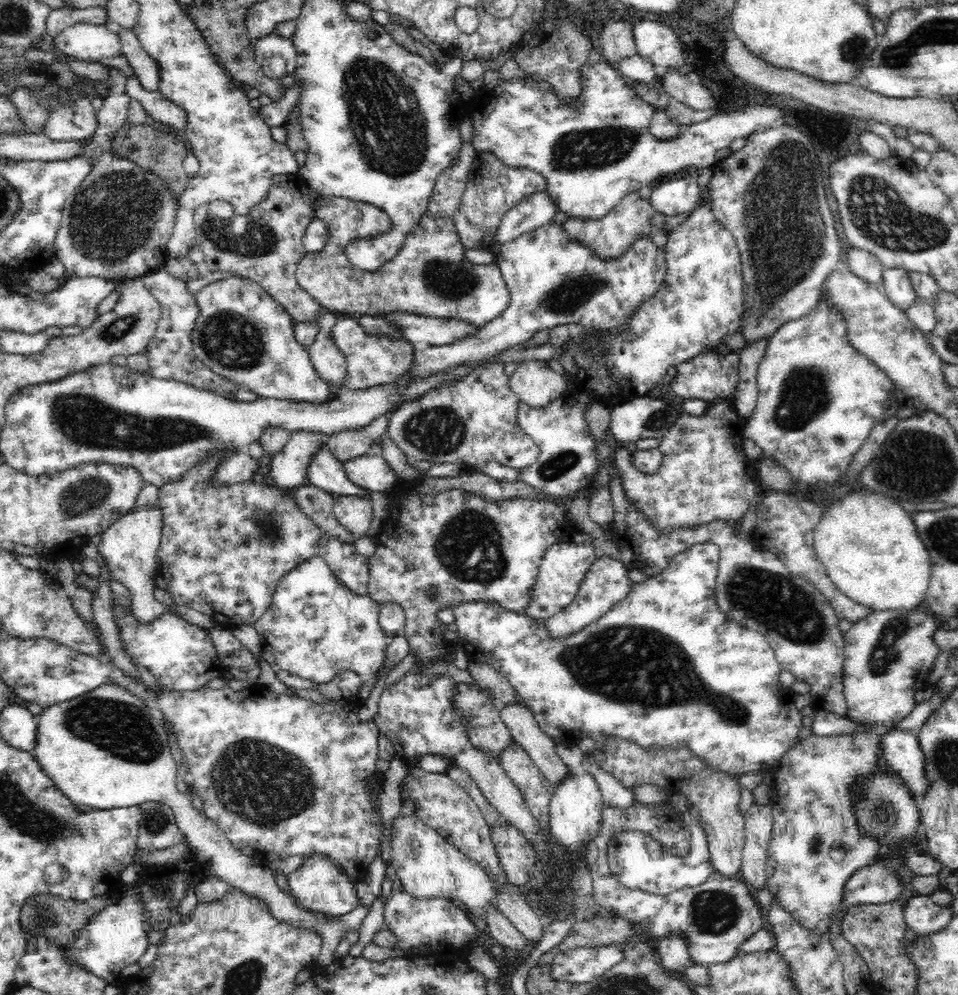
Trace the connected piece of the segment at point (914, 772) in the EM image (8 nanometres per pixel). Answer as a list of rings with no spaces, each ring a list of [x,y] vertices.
[[[894,730],[886,732],[883,740],[883,756],[886,765],[899,776],[909,794],[920,799],[928,793],[930,783],[924,771],[927,760],[918,742],[918,737],[911,731]]]

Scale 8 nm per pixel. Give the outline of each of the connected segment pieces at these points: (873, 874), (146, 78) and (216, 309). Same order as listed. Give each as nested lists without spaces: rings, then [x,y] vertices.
[[[872,862],[848,878],[843,896],[843,906],[838,918],[844,916],[846,908],[859,904],[882,904],[900,898],[904,886],[900,877],[884,864]]]
[[[108,24],[109,30],[115,32],[121,40],[122,52],[126,56],[130,66],[133,68],[134,76],[139,78],[144,89],[154,92],[158,91],[160,84],[160,65],[158,61],[148,55],[142,48],[133,29],[120,27],[118,24]]]
[[[231,277],[204,286],[194,294],[194,299],[200,312],[190,332],[192,349],[198,360],[208,365],[214,373],[236,381],[245,390],[251,390],[260,397],[278,400],[325,404],[334,400],[338,392],[345,388],[326,383],[318,375],[308,355],[308,347],[296,340],[292,316],[274,297],[268,295],[262,285],[244,278]]]

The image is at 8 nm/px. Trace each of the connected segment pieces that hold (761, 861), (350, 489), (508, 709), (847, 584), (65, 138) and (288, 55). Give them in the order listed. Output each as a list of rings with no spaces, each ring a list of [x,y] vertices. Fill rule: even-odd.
[[[754,803],[745,813],[745,843],[739,873],[753,895],[767,889],[765,864],[772,838],[773,812],[768,804]]]
[[[326,443],[319,452],[316,452],[315,460],[312,460],[308,466],[307,484],[312,484],[335,496],[371,498],[371,492],[368,489],[362,488],[348,479],[343,463],[333,456]]]
[[[514,702],[499,711],[514,742],[530,756],[553,785],[560,784],[570,776],[570,769],[556,753],[554,740],[537,725],[533,712],[526,704]]]
[[[852,490],[842,500],[832,502],[813,532],[813,543],[820,562],[837,589],[874,612],[884,609],[916,609],[924,600],[931,575],[930,553],[916,530],[914,519],[888,495],[870,490]]]
[[[62,94],[60,102],[58,98],[54,100],[54,112],[45,120],[45,136],[55,142],[72,142],[82,141],[97,132],[98,117],[90,97],[80,96],[76,102],[72,102],[66,98],[66,94]]]
[[[276,32],[256,42],[255,61],[266,76],[281,80],[294,74],[297,66],[297,50],[292,39]]]

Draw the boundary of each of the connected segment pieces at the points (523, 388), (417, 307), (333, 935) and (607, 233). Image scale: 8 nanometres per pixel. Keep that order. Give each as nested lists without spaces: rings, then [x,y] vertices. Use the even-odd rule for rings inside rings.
[[[541,360],[524,361],[509,376],[509,384],[518,401],[541,407],[567,393],[567,381]]]
[[[334,196],[328,200],[315,202],[315,217],[326,223],[330,233],[328,244],[318,252],[306,253],[298,266],[297,282],[324,308],[336,314],[378,316],[380,312],[404,311],[420,316],[431,316],[441,319],[457,319],[473,326],[484,326],[489,320],[496,318],[509,305],[509,290],[498,264],[474,264],[464,257],[464,244],[456,231],[454,217],[435,217],[428,214],[411,228],[405,236],[401,249],[385,261],[384,266],[373,271],[360,270],[348,260],[346,248],[351,240],[360,238],[364,233],[373,233],[376,229],[387,229],[391,226],[386,212],[380,208],[349,200],[342,196]]]
[[[105,685],[96,691],[76,696],[70,700],[45,707],[37,719],[36,747],[32,752],[35,760],[40,763],[44,773],[56,783],[55,788],[59,788],[64,795],[70,797],[74,804],[85,804],[93,809],[112,809],[131,807],[142,804],[142,802],[160,802],[168,805],[175,814],[178,828],[190,841],[192,849],[196,851],[196,858],[204,864],[204,874],[216,875],[232,885],[241,892],[250,893],[256,898],[266,901],[268,909],[276,919],[288,920],[288,923],[295,924],[296,927],[306,927],[312,929],[315,934],[320,933],[323,946],[317,964],[323,967],[332,964],[334,960],[334,950],[344,936],[344,932],[354,930],[358,932],[362,920],[368,914],[369,908],[365,905],[358,905],[352,912],[333,916],[314,910],[304,909],[297,905],[296,899],[287,896],[280,890],[274,879],[273,870],[269,869],[256,857],[249,857],[242,854],[226,838],[226,835],[206,817],[202,808],[193,805],[193,801],[182,792],[178,791],[176,785],[176,772],[178,772],[176,762],[170,752],[166,727],[163,724],[163,717],[155,709],[148,708],[140,699],[130,695],[128,692],[116,685]]]
[[[638,191],[629,192],[627,196],[624,196],[620,203],[616,205],[606,216],[602,216],[599,219],[588,219],[588,217],[568,217],[565,222],[562,223],[562,227],[566,229],[568,235],[572,239],[580,240],[580,243],[588,244],[588,247],[592,247],[592,251],[600,259],[613,259],[614,257],[621,255],[624,249],[627,249],[636,239],[640,236],[650,237],[652,228],[665,230],[668,234],[674,227],[682,222],[685,222],[694,211],[681,213],[679,215],[662,215],[657,214],[655,208],[653,208],[651,200],[648,198],[642,198]]]

